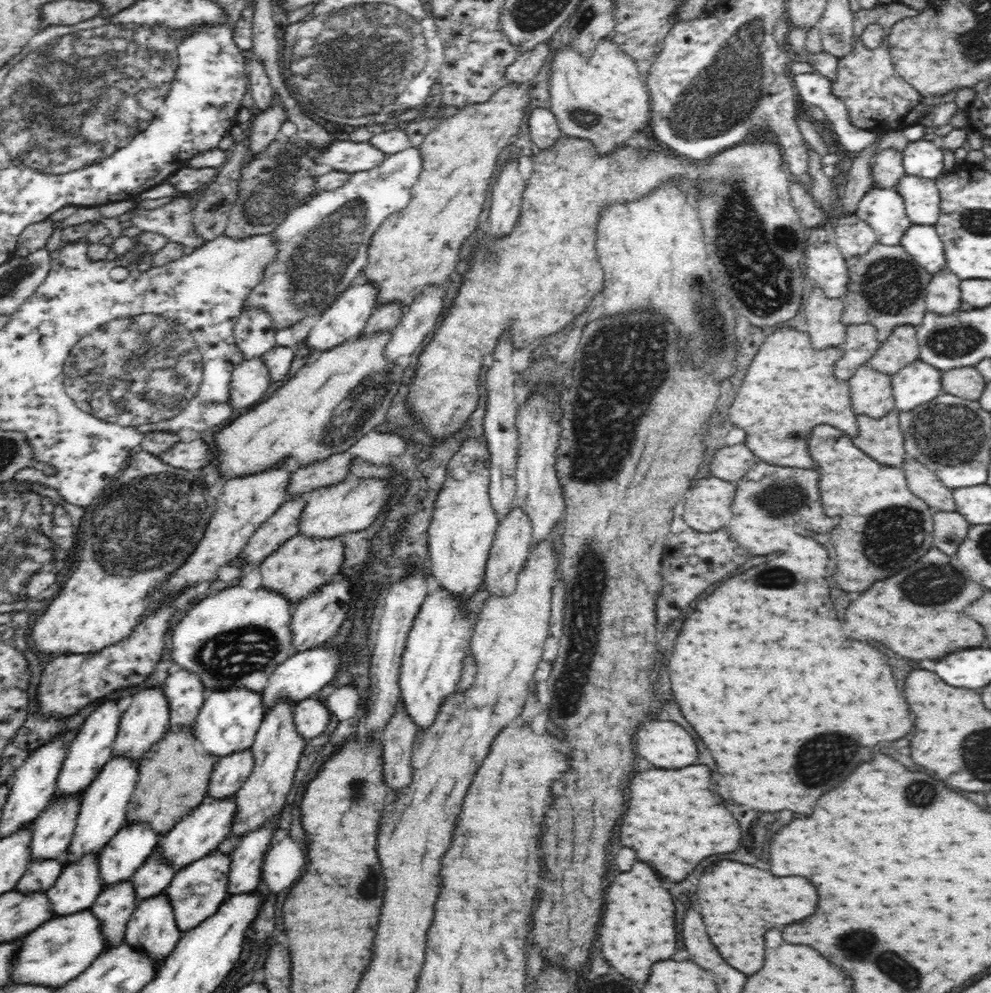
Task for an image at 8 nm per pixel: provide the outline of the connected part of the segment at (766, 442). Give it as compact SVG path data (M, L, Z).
M790 328L770 334L754 356L748 374L732 402L730 422L746 430L746 446L764 462L790 468L816 468L808 454L808 438L814 426L830 424L850 436L858 434L848 384L834 376L841 346L814 350L810 336Z

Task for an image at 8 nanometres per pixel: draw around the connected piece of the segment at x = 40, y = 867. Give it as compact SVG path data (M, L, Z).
M58 859L32 860L15 888L18 892L24 894L38 891L45 892L51 886L54 886L62 868L62 862Z

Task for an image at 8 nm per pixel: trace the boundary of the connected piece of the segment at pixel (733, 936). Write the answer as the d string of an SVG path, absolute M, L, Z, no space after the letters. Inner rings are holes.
M718 862L700 876L698 884L698 912L704 918L710 940L720 950L722 958L742 970L754 974L764 964L764 932L770 926L786 926L814 914L818 904L816 888L800 876L776 878L760 868L738 862ZM734 868L734 870L728 870ZM734 886L736 888L736 916L734 916ZM742 890L742 902L738 892Z

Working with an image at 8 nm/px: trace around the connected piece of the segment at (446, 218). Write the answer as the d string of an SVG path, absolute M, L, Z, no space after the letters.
M516 83L506 84L506 86L498 89L486 102L477 103L474 105L466 106L462 108L454 114L454 116L450 116L450 118L446 118L446 120L442 120L442 122L436 124L434 128L431 128L428 131L428 134L425 134L424 140L422 144L419 146L421 150L421 159L422 159L422 172L420 178L418 178L418 182L412 186L411 189L411 199L408 203L408 206L405 206L402 210L399 210L397 213L391 214L382 224L376 229L376 232L373 234L371 238L369 249L367 250L368 260L367 265L360 272L360 280L363 282L367 280L367 282L371 282L377 288L376 295L376 304L378 307L384 304L390 304L390 302L399 302L399 304L403 304L404 308L410 306L412 302L414 302L414 298L416 298L422 290L426 288L426 286L430 286L430 284L435 284L435 286L443 286L449 283L449 277L452 272L454 272L454 268L456 268L456 262L458 262L458 258L460 256L460 248L462 248L462 242L476 230L476 226L478 226L478 216L480 216L480 212L482 212L482 208L484 208L484 202L486 202L486 193L490 190L488 186L490 186L490 180L492 180L492 176L494 176L494 165L496 164L496 160L498 160L498 156L502 154L502 150L506 148L510 143L516 140L518 134L520 134L520 126L522 126L522 120L527 116L526 108L530 105L530 95L529 84L527 86L516 85Z

